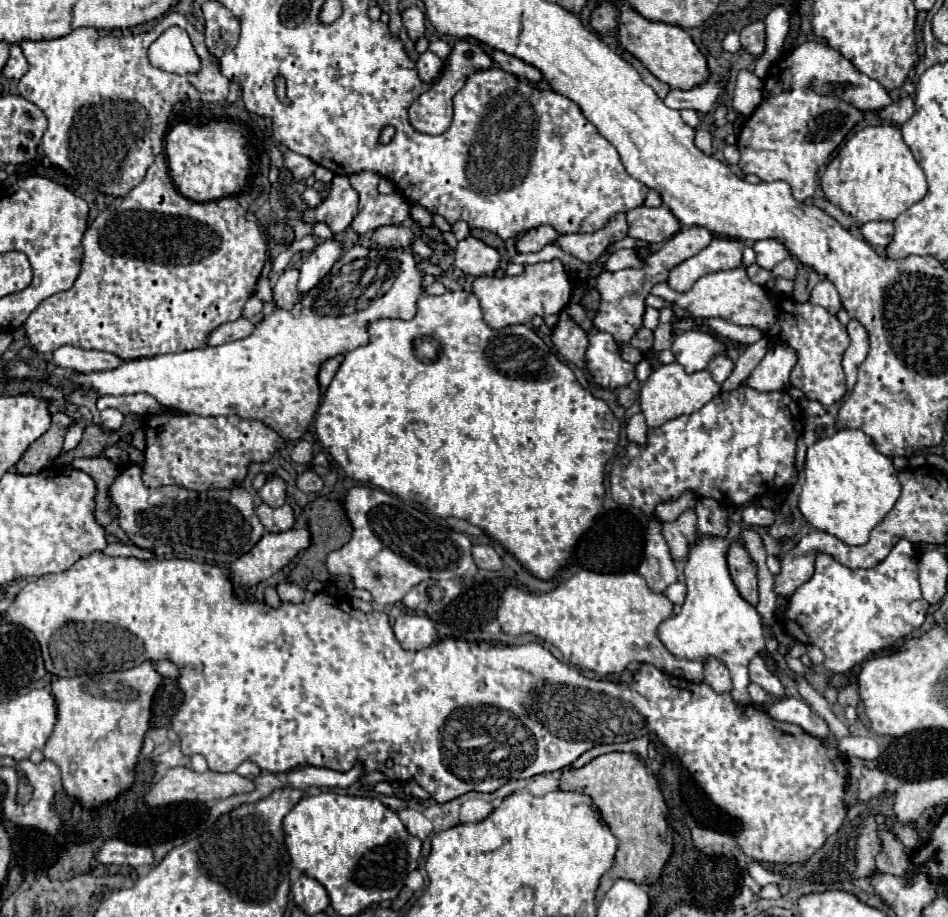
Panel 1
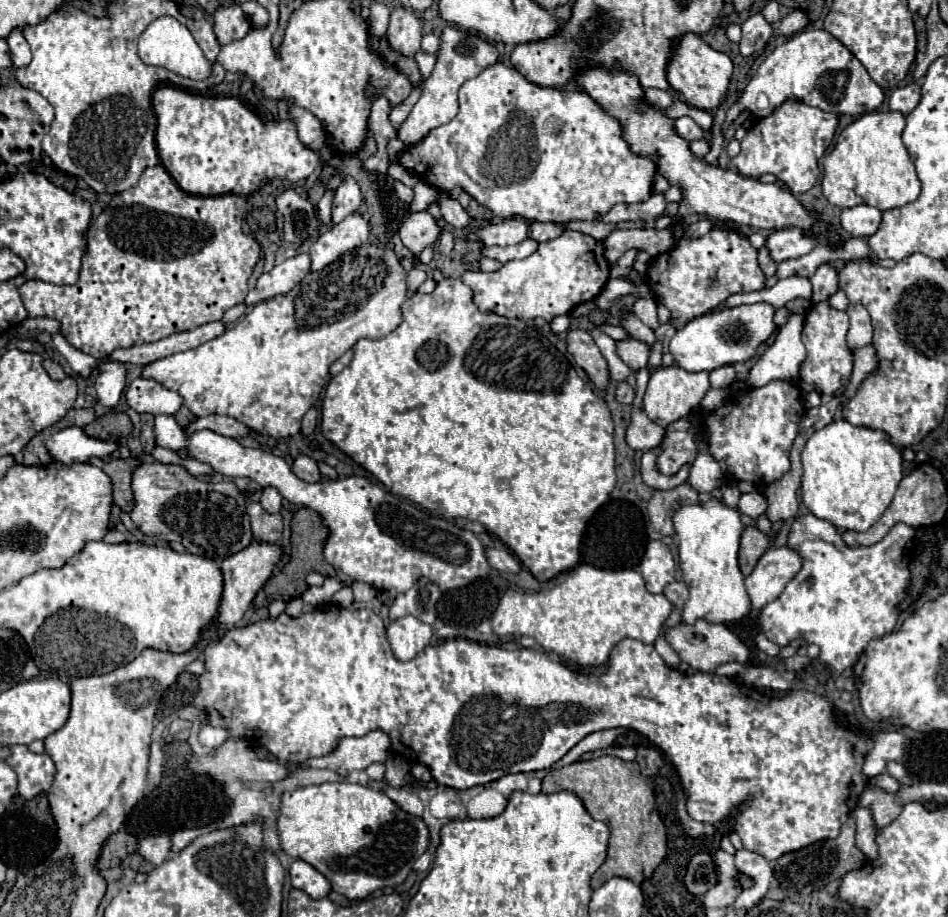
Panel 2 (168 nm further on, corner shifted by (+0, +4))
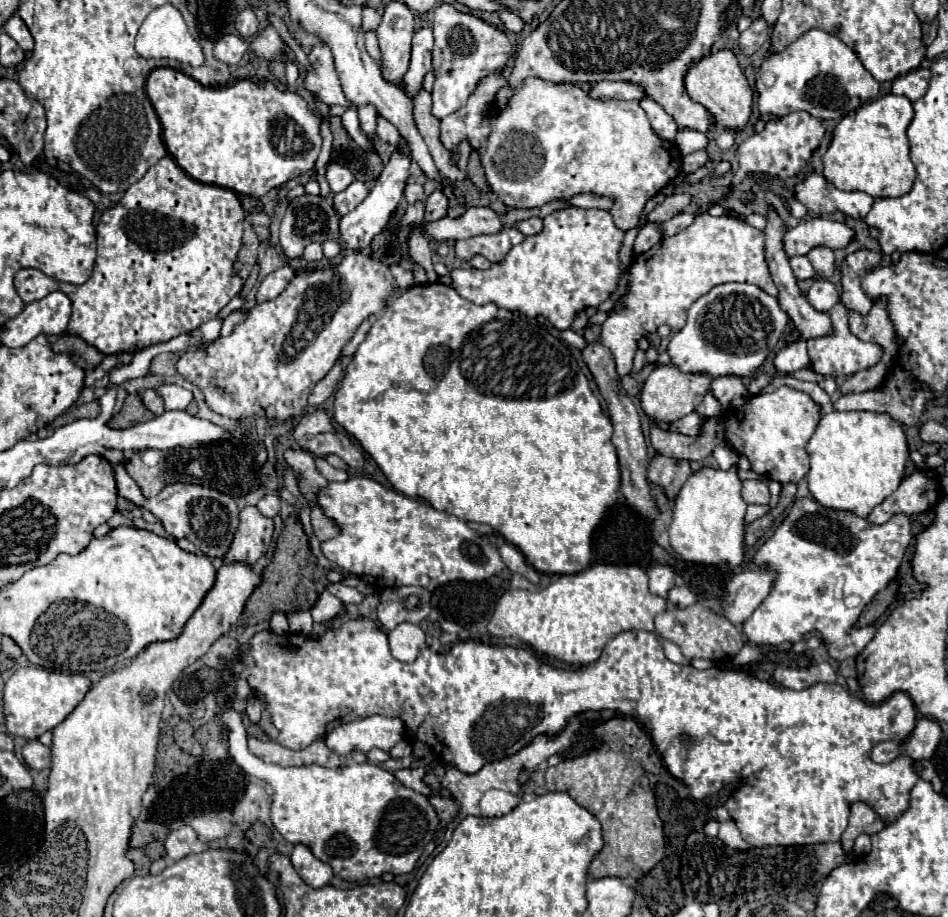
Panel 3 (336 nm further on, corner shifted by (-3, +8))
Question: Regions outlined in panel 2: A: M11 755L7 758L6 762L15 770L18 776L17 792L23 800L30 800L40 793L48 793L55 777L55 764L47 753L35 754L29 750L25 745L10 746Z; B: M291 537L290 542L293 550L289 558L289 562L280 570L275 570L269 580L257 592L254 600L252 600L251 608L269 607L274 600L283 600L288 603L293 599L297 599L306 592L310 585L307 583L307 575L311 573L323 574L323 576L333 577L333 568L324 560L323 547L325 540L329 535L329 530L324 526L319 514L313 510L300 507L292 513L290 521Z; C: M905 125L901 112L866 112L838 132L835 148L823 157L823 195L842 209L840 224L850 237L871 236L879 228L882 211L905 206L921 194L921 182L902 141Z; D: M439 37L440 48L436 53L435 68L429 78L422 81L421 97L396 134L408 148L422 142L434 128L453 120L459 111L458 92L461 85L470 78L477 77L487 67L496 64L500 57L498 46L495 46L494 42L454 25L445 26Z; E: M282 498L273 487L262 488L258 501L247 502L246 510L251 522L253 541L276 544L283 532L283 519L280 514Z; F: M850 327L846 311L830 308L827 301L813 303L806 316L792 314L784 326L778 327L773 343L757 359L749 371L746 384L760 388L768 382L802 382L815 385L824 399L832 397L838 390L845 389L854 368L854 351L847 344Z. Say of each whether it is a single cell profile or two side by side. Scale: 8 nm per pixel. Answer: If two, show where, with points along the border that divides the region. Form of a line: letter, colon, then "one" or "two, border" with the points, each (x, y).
A: one
B: one
C: two, border (842, 209), (857, 203), (867, 203), (882, 210)
D: one
E: two, border (258, 501), (270, 513), (279, 513)
F: two, border (806, 316), (801, 330), (805, 357), (798, 371), (799, 380)

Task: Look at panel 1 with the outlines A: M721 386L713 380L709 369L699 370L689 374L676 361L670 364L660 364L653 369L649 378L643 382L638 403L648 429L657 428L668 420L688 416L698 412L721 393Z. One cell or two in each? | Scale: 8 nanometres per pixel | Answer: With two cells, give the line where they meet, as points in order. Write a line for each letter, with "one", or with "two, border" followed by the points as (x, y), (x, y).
A: one

